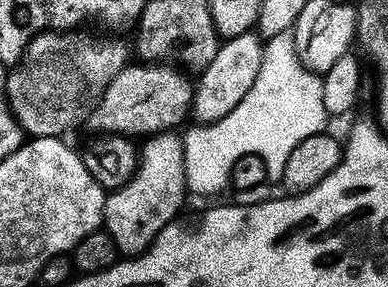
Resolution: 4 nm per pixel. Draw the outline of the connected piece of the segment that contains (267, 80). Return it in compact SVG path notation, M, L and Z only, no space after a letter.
M285 33L268 38L263 47L261 68L245 100L221 120L186 127L187 134L182 135L182 140L187 189L192 195L219 194L227 190L234 161L246 153L255 153L265 162L268 179L282 179L289 152L293 152L305 136L320 133L327 121L322 77L299 59L294 37Z

